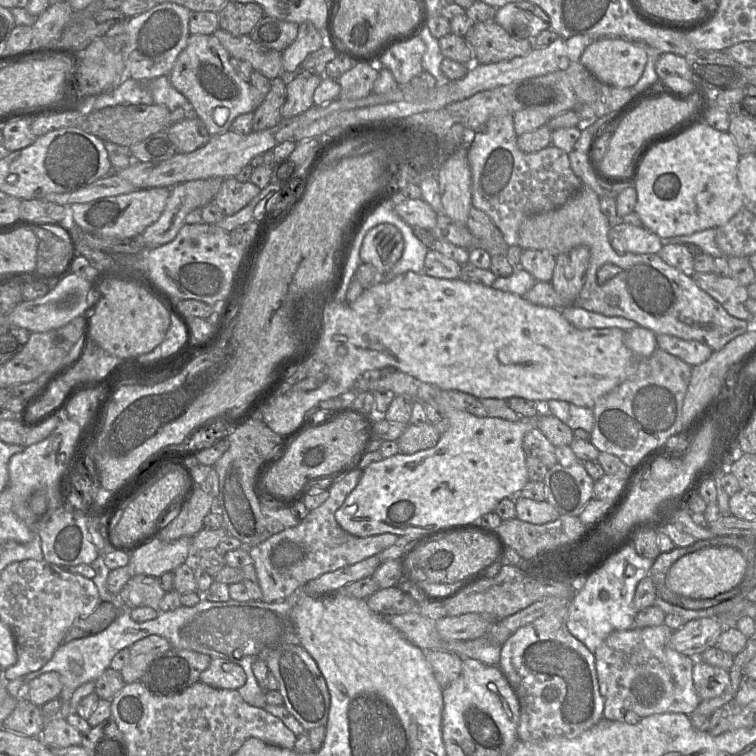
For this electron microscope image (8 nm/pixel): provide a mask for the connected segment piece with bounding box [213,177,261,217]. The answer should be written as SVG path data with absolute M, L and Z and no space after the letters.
M235 177L224 179L213 203L224 215L233 216L247 206L261 189L251 182L241 183Z

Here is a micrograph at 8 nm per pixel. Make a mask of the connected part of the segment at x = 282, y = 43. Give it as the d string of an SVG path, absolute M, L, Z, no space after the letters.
M265 15L249 36L256 43L283 52L296 39L299 24Z

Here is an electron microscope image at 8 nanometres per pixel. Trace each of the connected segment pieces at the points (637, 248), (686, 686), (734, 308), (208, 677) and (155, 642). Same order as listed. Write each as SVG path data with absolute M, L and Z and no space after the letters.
M626 223L612 225L609 242L620 254L658 254L663 247L660 237L645 227Z
M665 624L645 628L614 631L594 653L600 693L605 702L604 718L627 723L636 723L642 718L669 712L690 715L701 703L693 683L695 659L670 646L673 630Z
M695 272L692 278L703 291L719 302L731 316L753 322L754 317L745 307L745 302L749 298L747 287L730 276L721 277L713 272Z
M212 658L209 667L201 673L199 681L218 689L238 690L245 684L246 674L237 663Z
M158 635L135 642L129 647L128 663L120 671L124 683L130 684L139 681L148 665L171 648L169 641Z

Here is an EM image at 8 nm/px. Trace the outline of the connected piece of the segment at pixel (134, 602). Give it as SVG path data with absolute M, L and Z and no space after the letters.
M134 575L119 592L119 598L129 608L151 607L158 609L166 592L159 578L147 575Z

